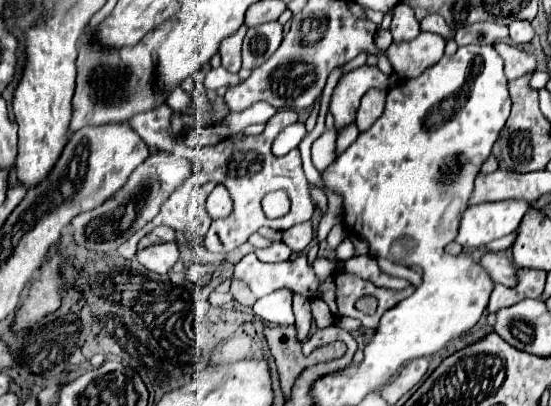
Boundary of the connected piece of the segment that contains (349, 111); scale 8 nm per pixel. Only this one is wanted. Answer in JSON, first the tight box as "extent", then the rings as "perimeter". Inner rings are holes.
{"extent":[329,65,389,129],"perimeter":[[[361,65],[353,71],[343,73],[343,77],[337,81],[333,95],[331,95],[331,101],[329,101],[329,111],[335,117],[337,129],[355,121],[359,101],[365,95],[365,91],[371,89],[371,87],[387,89],[389,77],[383,75],[373,65]]]}

